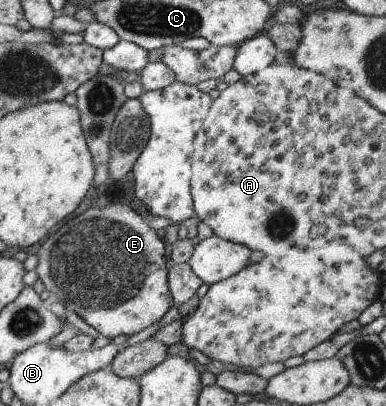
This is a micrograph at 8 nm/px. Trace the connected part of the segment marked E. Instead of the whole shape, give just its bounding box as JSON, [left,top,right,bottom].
[34,203,173,337]

